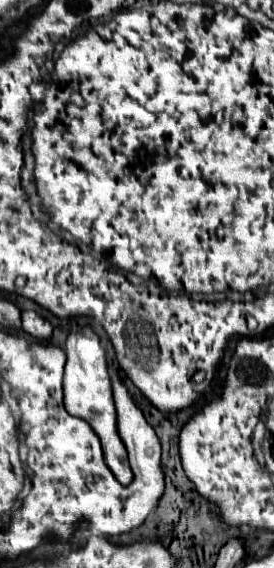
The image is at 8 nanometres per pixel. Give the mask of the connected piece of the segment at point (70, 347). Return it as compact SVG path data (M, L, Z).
M83 328L77 334L69 334L65 342L65 352L67 352L67 364L65 364L65 378L63 378L63 390L65 390L65 408L83 418L93 432L99 436L103 454L105 454L105 464L113 472L113 476L127 486L133 480L129 460L127 460L127 450L125 444L119 436L117 430L117 412L115 412L115 400L113 400L113 388L111 388L111 378L105 362L105 352L99 344L99 336L91 328Z

